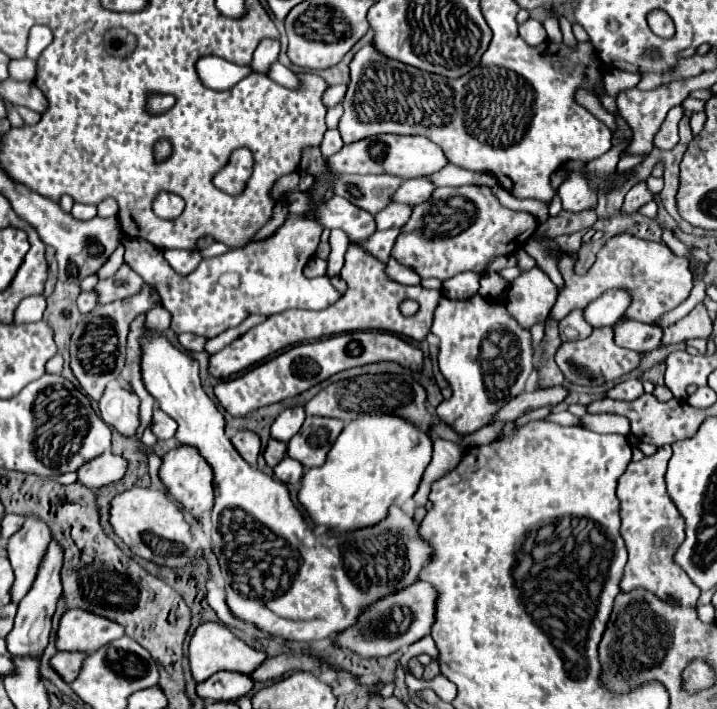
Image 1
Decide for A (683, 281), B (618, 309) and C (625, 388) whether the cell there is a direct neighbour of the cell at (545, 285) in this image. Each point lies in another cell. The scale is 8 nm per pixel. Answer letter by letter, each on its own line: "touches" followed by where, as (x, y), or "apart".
A: touches (554, 303)
B: apart
C: apart

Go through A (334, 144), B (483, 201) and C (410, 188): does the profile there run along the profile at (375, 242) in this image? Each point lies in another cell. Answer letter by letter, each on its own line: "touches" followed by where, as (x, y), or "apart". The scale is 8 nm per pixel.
A: apart
B: touches (394, 242)
C: apart

